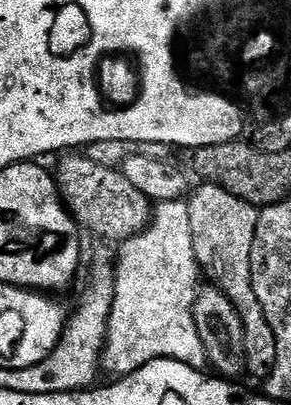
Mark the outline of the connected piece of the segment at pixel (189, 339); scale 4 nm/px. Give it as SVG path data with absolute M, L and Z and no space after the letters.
M174 199L168 203L160 203L154 208L151 216L151 223L147 230L142 231L139 235L135 235L132 239L122 240L119 251L119 259L117 255L117 264L115 266L115 296L113 297L113 309L109 317L109 329L107 330L107 344L103 346L103 357L101 367L104 372L112 371L112 376L122 377L124 375L132 375L137 369L141 369L145 365L149 365L149 361L157 361L158 359L172 359L173 361L181 361L190 367L198 367L200 369L208 366L207 350L201 341L201 333L197 331L195 324L195 301L199 297L201 290L201 272L199 270L199 262L195 260L193 253L193 232L189 226L189 209L187 203L183 199Z

